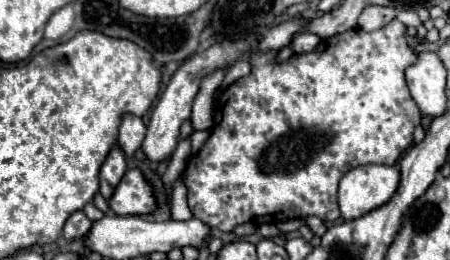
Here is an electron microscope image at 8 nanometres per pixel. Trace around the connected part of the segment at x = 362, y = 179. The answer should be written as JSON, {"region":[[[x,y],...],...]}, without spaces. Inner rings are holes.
{"region":[[[365,164],[349,170],[339,184],[339,208],[343,220],[355,220],[391,200],[399,188],[397,166]]]}

